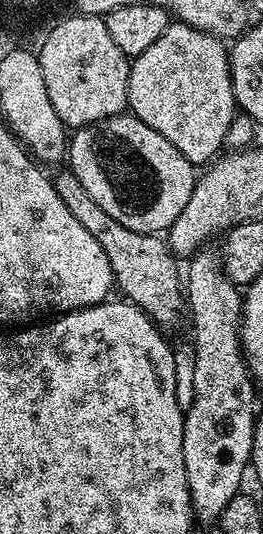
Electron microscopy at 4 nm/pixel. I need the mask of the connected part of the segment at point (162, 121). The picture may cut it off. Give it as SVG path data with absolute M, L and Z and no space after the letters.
M167 25L164 35L148 51L131 60L128 109L152 131L160 131L196 167L215 160L236 121L227 46L210 33L196 31L196 27Z

